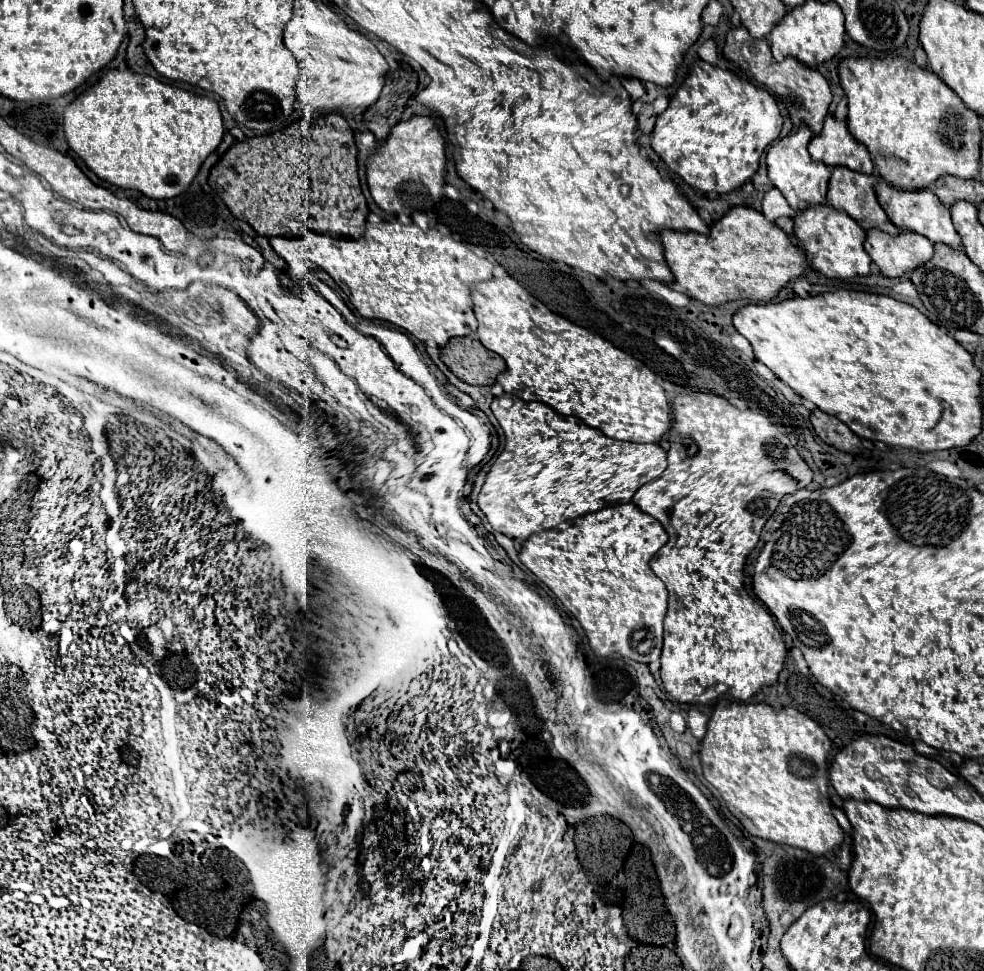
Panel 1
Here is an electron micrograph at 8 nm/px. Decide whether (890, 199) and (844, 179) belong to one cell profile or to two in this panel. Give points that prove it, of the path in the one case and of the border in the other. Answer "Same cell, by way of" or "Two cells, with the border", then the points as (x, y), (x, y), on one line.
Two cells, with the border (877, 175), (877, 182), (874, 188), (877, 199), (885, 213), (889, 216), (889, 219), (900, 230)

